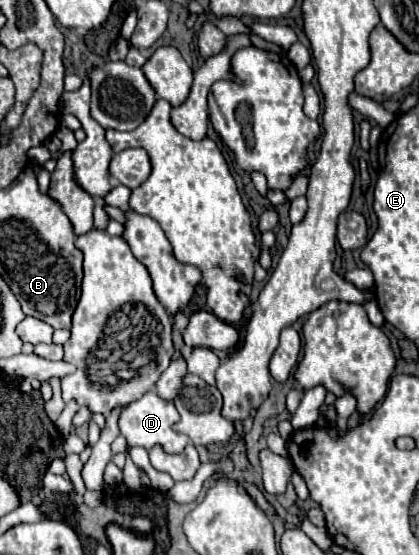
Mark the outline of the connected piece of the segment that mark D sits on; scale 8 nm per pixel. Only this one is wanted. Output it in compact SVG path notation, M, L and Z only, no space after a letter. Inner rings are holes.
M150 391L142 399L132 401L128 407L124 407L124 411L120 413L120 433L126 437L128 447L144 447L146 451L150 451L160 445L166 453L182 453L186 447L186 437L172 429L178 419L180 417L174 403L166 403L156 395L156 391Z

